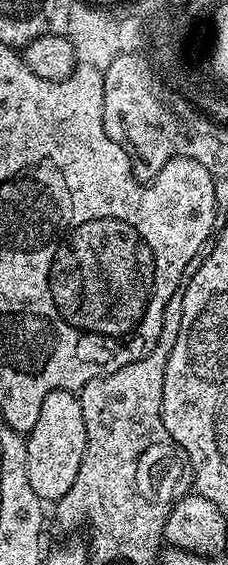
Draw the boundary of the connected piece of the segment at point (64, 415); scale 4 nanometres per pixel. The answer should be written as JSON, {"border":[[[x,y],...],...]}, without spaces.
{"border":[[[54,390],[54,394],[46,394],[38,422],[34,422],[32,429],[26,433],[26,443],[26,474],[30,478],[30,490],[34,490],[42,502],[59,502],[70,486],[74,486],[74,478],[78,478],[78,466],[82,466],[88,445],[79,395],[66,390]]]}

